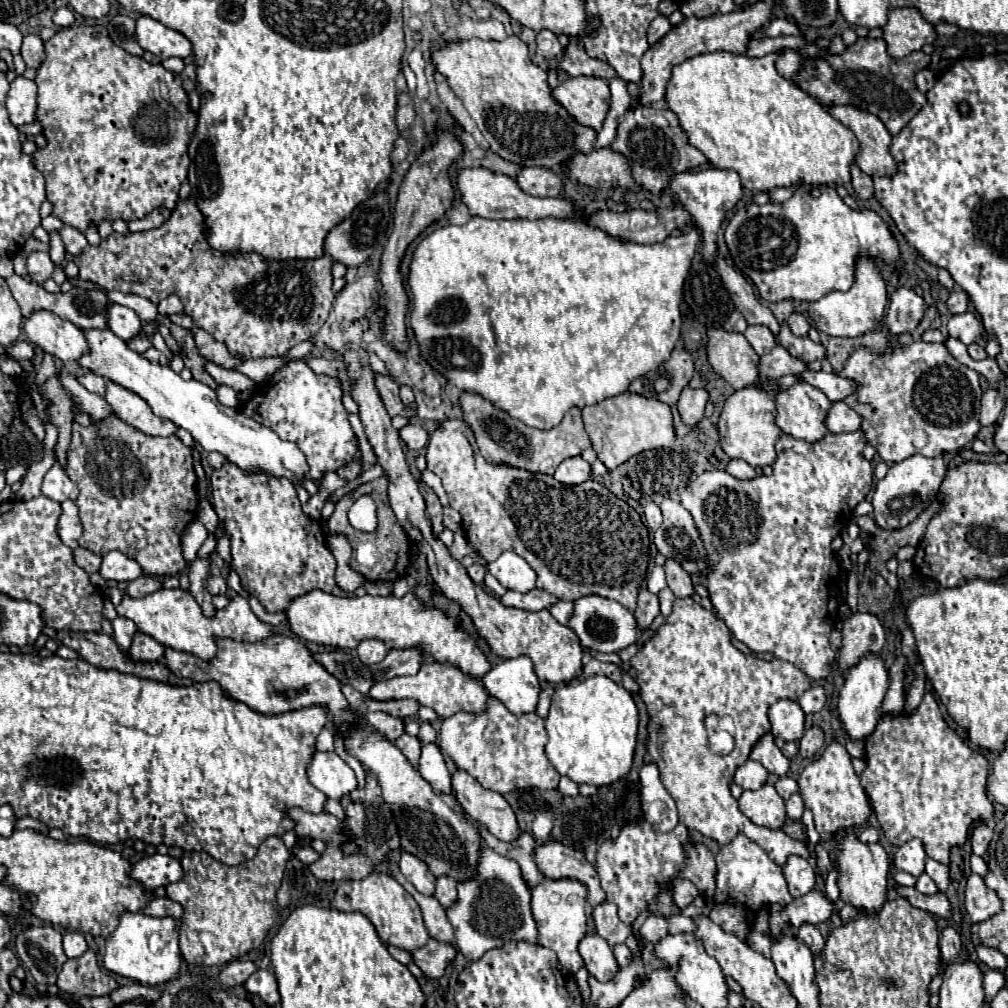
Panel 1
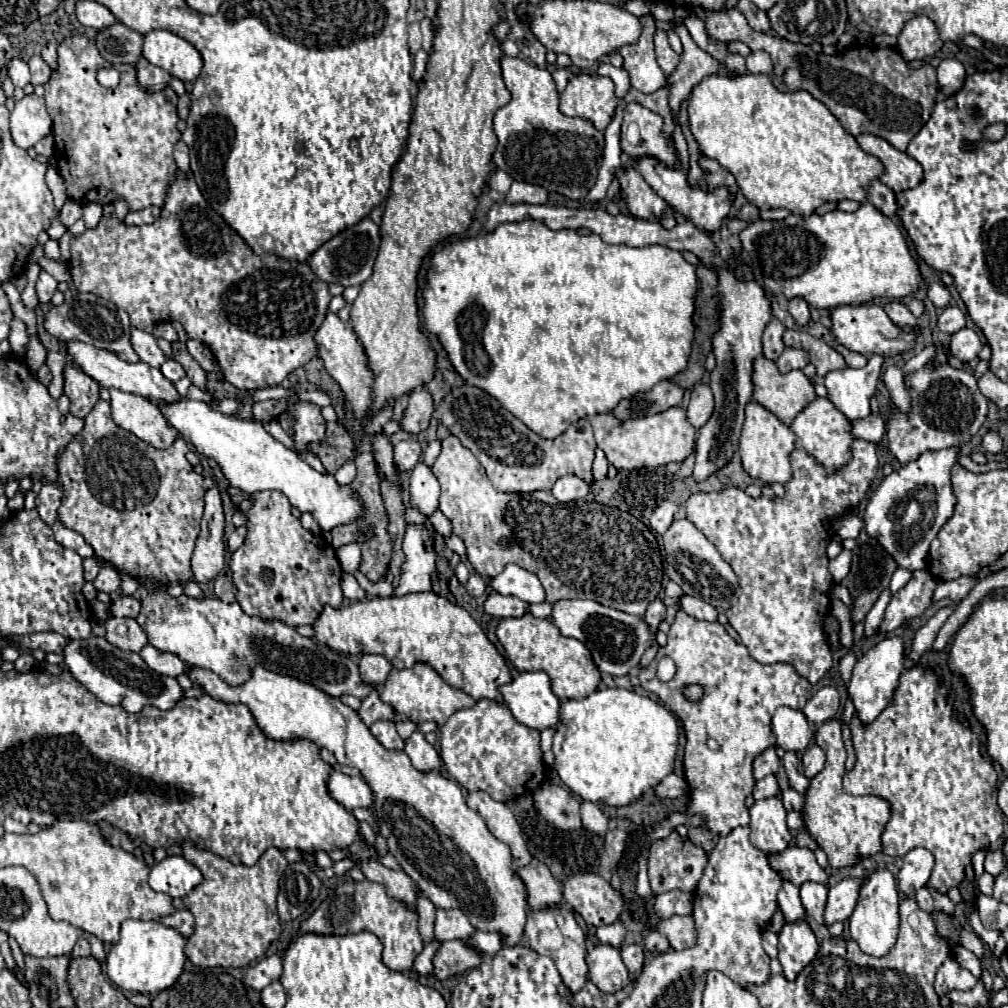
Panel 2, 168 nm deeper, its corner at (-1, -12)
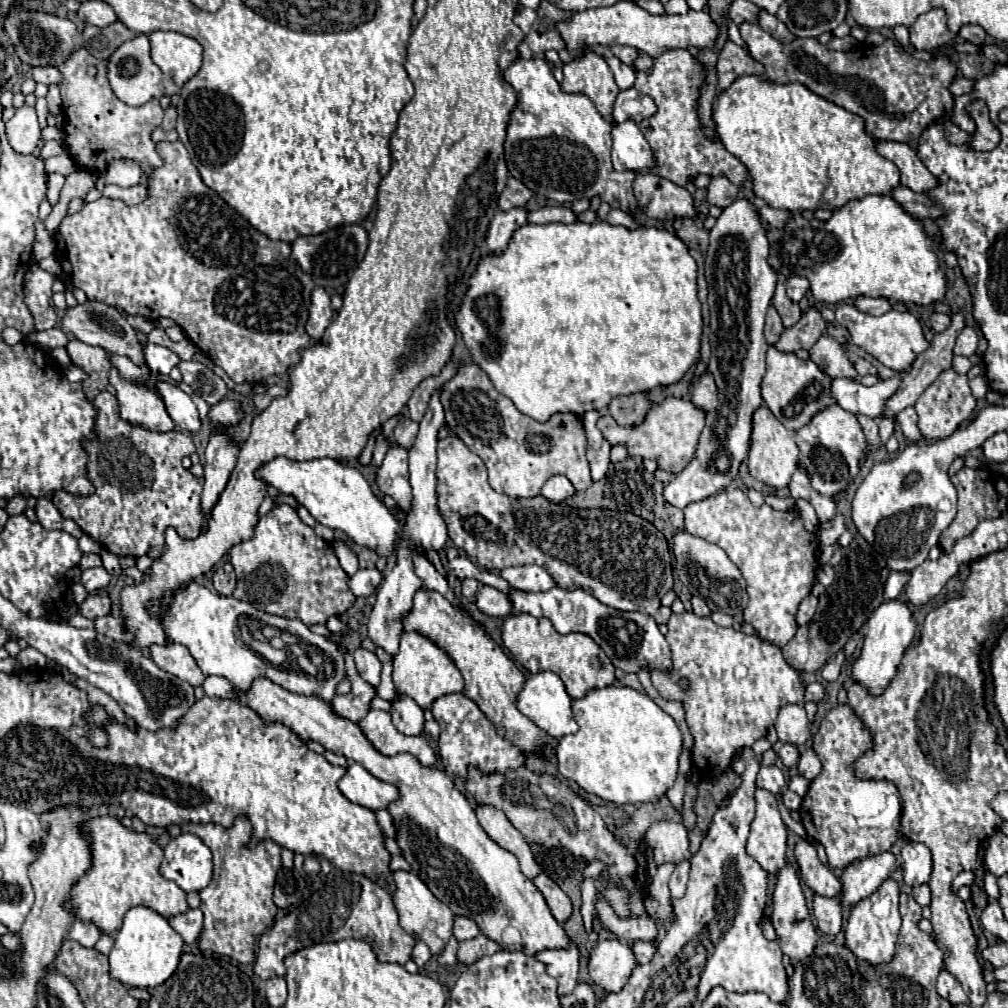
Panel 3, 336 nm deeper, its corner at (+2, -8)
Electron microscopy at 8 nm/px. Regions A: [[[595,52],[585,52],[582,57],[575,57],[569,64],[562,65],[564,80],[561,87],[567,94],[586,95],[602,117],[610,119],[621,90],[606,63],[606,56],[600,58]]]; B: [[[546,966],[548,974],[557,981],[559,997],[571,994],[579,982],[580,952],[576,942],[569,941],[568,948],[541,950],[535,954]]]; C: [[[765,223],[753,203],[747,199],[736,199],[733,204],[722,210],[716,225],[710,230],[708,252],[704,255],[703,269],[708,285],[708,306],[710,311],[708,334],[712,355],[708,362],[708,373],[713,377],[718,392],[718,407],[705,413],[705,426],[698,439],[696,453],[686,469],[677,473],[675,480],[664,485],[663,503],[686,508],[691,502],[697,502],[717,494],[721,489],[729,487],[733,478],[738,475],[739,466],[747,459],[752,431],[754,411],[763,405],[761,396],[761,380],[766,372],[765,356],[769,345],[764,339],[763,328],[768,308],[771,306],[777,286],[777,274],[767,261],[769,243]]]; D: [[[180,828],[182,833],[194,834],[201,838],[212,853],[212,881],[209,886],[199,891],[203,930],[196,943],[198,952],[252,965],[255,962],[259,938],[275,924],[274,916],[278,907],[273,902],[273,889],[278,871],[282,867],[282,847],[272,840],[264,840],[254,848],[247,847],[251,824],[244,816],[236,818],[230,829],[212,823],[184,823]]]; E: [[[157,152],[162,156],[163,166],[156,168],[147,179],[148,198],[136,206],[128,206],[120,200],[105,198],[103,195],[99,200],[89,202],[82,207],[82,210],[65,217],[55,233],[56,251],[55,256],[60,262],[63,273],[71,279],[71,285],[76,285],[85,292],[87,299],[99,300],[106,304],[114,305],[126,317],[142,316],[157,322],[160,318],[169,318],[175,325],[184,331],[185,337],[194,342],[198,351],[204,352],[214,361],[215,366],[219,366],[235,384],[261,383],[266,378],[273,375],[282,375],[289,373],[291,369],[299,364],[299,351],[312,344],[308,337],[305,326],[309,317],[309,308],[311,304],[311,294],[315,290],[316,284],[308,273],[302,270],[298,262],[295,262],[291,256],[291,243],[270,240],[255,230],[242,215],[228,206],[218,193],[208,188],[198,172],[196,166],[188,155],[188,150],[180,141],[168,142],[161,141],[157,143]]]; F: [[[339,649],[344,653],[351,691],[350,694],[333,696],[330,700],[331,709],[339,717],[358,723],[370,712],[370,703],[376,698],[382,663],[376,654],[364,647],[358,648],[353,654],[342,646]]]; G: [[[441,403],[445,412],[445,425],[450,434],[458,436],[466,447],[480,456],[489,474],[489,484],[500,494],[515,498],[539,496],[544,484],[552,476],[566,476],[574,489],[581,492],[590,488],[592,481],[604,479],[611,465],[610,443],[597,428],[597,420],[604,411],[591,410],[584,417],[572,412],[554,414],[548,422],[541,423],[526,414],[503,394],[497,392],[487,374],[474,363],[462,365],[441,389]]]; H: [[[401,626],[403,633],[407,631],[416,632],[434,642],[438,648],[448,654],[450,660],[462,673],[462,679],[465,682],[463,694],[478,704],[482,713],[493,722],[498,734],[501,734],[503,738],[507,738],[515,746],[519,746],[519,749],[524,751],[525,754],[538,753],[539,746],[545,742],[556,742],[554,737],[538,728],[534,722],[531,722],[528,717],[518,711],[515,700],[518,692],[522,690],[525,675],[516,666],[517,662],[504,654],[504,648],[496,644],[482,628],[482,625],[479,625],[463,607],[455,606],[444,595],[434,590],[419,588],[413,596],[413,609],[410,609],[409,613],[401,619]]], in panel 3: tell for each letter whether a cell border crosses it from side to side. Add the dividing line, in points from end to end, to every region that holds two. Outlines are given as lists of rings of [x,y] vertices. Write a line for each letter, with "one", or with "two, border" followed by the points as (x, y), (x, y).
A: one
B: one
C: one
D: one
E: one
F: two, border (353, 654), (352, 658), (357, 673), (375, 687)
G: two, border (583, 417), (583, 428), (586, 437), (585, 455), (589, 465), (591, 481)
H: one

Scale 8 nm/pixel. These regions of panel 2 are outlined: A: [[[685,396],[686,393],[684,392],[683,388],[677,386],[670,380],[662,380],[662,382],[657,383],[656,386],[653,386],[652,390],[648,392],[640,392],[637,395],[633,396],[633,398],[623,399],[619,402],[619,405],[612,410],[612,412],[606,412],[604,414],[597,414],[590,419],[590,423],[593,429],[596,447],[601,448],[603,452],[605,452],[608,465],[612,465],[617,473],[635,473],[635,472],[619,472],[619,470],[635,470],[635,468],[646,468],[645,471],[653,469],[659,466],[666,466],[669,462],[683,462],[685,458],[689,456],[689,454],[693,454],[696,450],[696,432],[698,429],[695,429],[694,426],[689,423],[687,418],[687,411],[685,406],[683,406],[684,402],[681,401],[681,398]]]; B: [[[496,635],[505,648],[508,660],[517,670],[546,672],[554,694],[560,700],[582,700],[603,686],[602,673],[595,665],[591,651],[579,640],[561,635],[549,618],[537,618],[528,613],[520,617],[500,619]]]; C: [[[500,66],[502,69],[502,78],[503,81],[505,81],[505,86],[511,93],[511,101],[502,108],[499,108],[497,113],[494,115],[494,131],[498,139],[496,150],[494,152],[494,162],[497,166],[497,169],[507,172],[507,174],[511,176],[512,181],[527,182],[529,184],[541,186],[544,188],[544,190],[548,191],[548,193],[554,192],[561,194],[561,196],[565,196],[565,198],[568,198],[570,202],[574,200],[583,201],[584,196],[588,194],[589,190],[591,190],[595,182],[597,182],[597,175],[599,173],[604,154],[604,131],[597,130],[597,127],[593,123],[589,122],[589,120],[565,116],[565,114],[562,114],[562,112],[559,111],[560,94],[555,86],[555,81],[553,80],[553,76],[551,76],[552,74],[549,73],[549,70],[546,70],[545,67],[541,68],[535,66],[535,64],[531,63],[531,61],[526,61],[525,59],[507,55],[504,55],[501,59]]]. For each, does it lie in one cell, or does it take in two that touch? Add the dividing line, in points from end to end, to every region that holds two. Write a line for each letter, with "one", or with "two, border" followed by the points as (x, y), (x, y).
A: two, border (682, 406), (675, 405), (657, 413), (623, 420), (614, 417), (612, 412)
B: one
C: one

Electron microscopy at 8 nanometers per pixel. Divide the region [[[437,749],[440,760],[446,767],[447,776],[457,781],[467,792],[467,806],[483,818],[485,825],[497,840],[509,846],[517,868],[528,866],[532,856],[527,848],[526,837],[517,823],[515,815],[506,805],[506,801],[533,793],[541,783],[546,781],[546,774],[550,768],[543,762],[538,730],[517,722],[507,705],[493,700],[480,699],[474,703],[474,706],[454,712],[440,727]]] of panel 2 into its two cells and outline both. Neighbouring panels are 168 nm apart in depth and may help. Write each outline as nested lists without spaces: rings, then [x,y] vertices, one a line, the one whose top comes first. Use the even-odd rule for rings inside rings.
[[[488,699],[477,700],[474,706],[454,712],[440,727],[437,749],[450,779],[457,781],[467,793],[482,791],[497,802],[506,803],[508,799],[533,793],[546,781],[550,769],[543,762],[538,730],[517,722],[507,705]]]
[[[482,791],[467,793],[466,801],[467,806],[483,818],[491,834],[509,846],[516,867],[528,866],[532,856],[527,848],[526,837],[506,803],[497,802]]]

